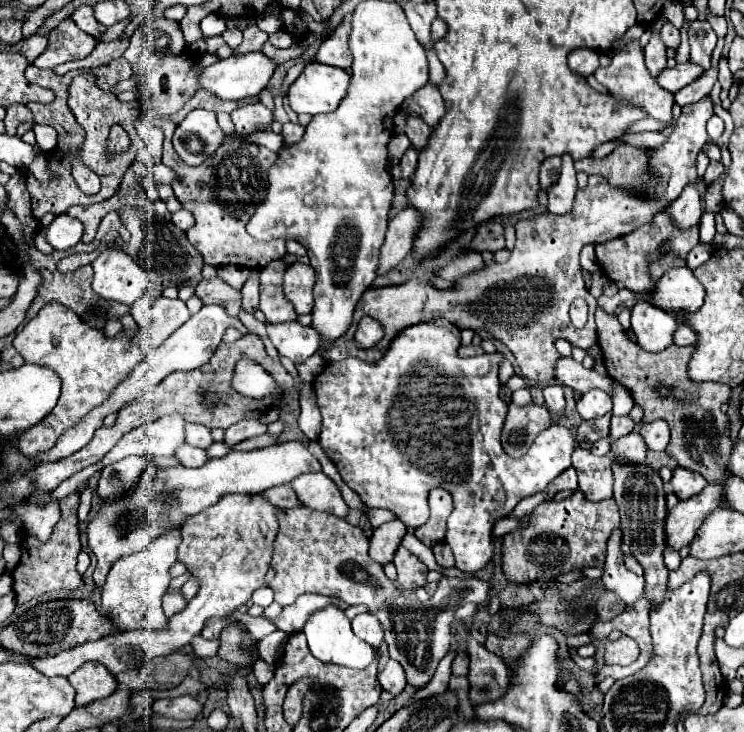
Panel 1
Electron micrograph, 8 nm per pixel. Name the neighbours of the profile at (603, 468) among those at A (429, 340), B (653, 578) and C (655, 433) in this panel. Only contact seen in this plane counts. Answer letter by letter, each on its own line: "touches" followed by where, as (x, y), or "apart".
A: touches (571, 456)
B: touches (612, 478)
C: apart

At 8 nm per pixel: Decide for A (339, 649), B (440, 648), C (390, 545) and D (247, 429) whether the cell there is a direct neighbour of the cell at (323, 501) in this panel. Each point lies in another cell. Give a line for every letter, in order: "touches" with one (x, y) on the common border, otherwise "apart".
A: apart
B: touches (323, 511)
C: apart
D: apart

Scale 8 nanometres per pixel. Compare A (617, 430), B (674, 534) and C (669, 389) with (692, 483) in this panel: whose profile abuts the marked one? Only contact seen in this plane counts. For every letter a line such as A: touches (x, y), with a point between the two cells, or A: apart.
A: apart
B: touches (693, 495)
C: touches (695, 471)

